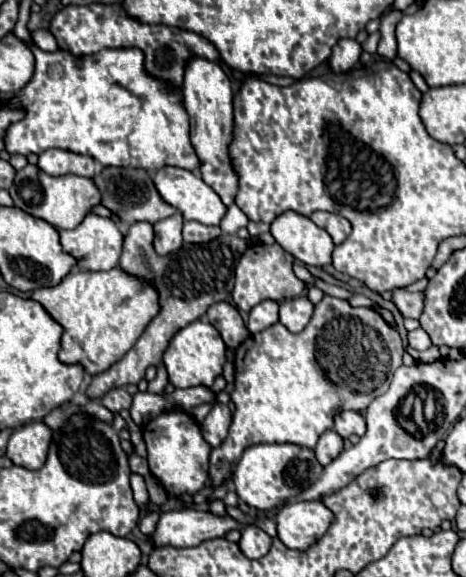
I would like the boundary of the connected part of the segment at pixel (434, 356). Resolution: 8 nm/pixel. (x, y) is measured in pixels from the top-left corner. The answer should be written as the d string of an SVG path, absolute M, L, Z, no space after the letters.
M431 345L431 347L429 347L429 349L425 349L425 351L415 351L415 349L407 349L407 351L413 355L413 359L423 361L423 363L433 363L433 361L441 359L439 349L437 349L435 345Z

